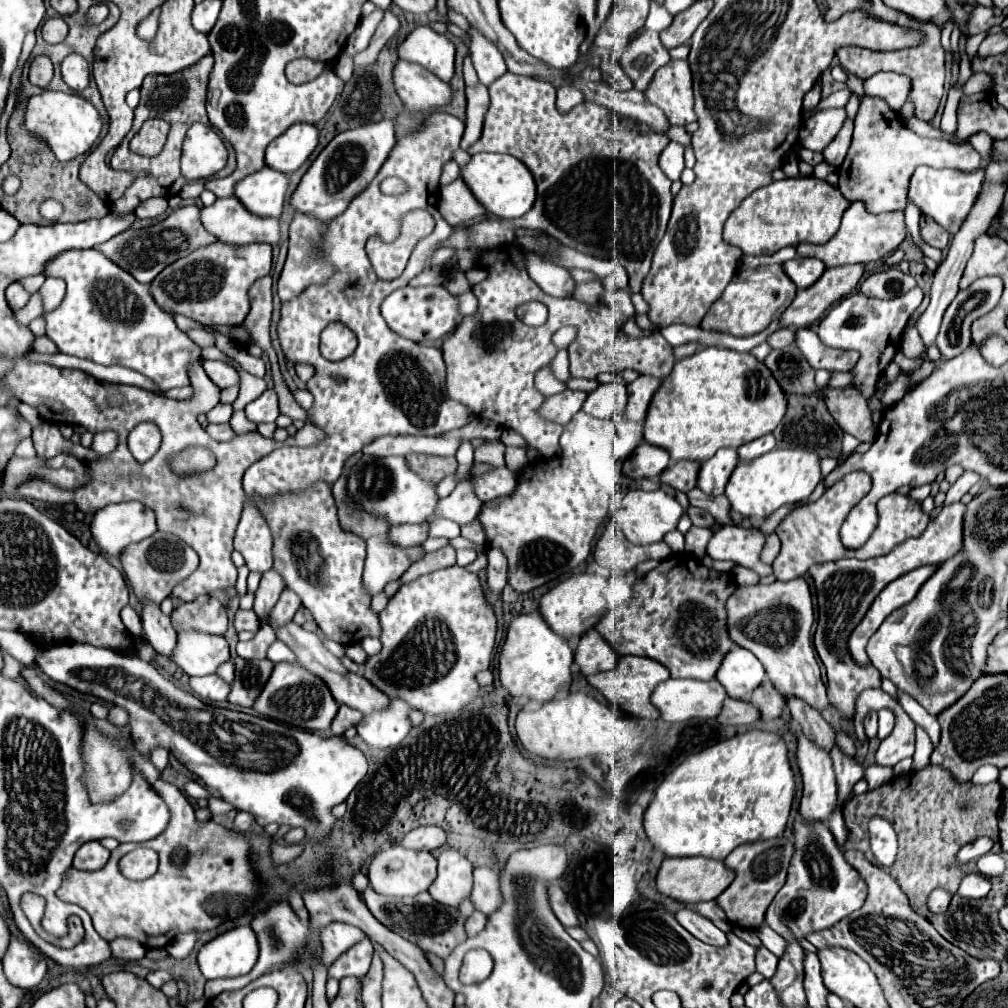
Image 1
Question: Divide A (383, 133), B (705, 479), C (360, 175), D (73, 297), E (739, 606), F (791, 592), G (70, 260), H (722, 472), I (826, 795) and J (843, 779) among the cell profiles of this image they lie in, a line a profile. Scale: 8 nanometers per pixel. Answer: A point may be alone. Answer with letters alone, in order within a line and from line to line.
A C
B H
D G
E F
I
J

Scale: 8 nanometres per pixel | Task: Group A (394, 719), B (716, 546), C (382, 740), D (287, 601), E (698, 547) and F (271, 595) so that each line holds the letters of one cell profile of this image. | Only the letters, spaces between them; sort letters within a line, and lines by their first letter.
A C
B
D
E
F

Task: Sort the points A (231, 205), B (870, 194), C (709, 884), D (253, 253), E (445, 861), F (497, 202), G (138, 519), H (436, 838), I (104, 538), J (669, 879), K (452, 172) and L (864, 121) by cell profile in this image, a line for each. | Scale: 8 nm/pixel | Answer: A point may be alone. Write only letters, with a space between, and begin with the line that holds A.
A
B L
C J
D
E
F
G I
H
K

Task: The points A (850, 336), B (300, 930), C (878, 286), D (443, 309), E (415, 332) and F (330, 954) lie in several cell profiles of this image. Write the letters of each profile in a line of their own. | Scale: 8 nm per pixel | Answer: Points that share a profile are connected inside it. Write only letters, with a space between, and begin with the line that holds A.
A
B
C
D E
F

